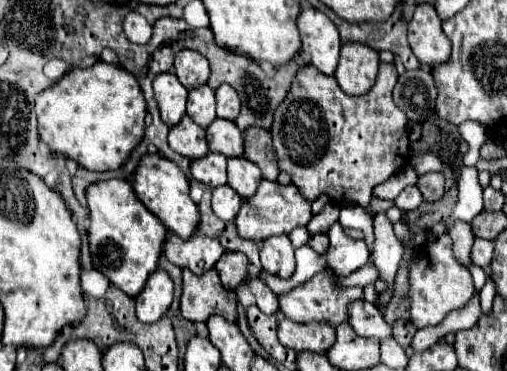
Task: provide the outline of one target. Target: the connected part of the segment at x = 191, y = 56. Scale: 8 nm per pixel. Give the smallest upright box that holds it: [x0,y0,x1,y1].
[174,49,210,89]

